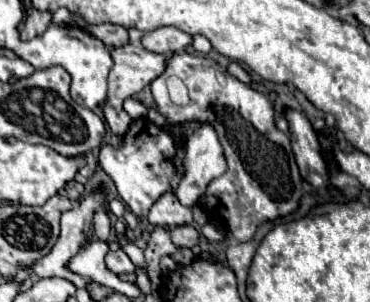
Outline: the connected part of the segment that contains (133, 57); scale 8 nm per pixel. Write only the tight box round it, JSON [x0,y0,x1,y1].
[103,43,167,135]

